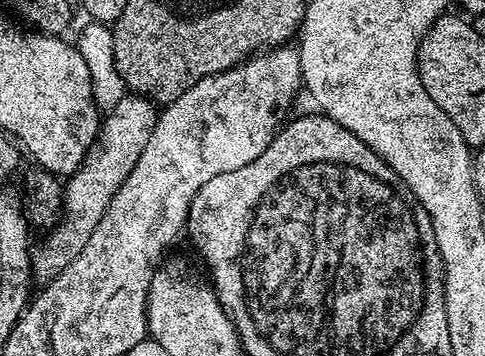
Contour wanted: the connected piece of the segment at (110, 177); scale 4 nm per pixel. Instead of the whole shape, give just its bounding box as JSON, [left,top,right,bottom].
[31,93,156,284]

